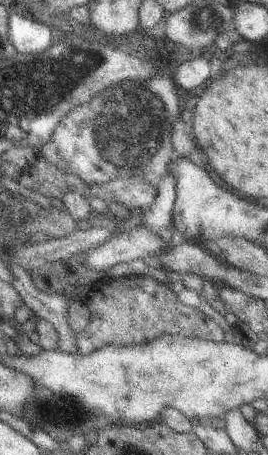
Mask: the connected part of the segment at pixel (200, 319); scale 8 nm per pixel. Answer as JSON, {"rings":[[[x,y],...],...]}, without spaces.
{"rings":[[[108,275],[103,280],[90,285],[91,289],[86,293],[85,302],[90,310],[88,325],[75,332],[77,351],[81,354],[89,354],[105,345],[131,346],[144,343],[162,334],[178,334],[189,338],[221,342],[226,340],[224,331],[208,318],[199,308],[193,308],[182,303],[171,286],[158,282],[150,276],[128,276],[114,279]]]}

